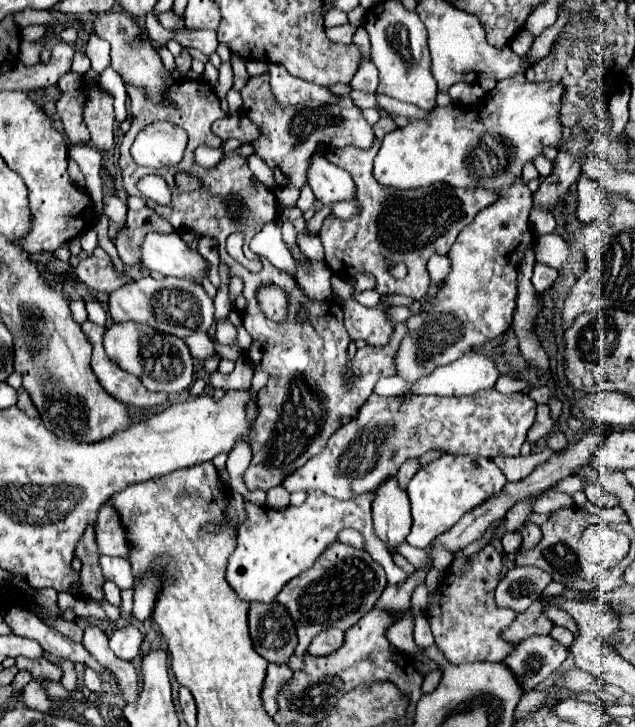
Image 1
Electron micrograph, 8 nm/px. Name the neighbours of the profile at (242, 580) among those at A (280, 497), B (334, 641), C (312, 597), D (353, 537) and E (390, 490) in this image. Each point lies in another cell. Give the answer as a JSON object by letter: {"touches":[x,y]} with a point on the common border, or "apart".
{"A":{"touches":[276,509]},"B":"apart","C":{"touches":[304,571]},"D":{"touches":[354,530]},"E":{"touches":[374,529]}}

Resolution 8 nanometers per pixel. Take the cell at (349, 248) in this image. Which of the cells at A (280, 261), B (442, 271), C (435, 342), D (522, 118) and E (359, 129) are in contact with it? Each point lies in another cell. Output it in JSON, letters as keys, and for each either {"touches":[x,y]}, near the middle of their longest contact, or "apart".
{"A":"apart","B":{"touches":[427,268]},"C":{"touches":[472,221]},"D":{"touches":[421,186]},"E":{"touches":[355,144]}}

